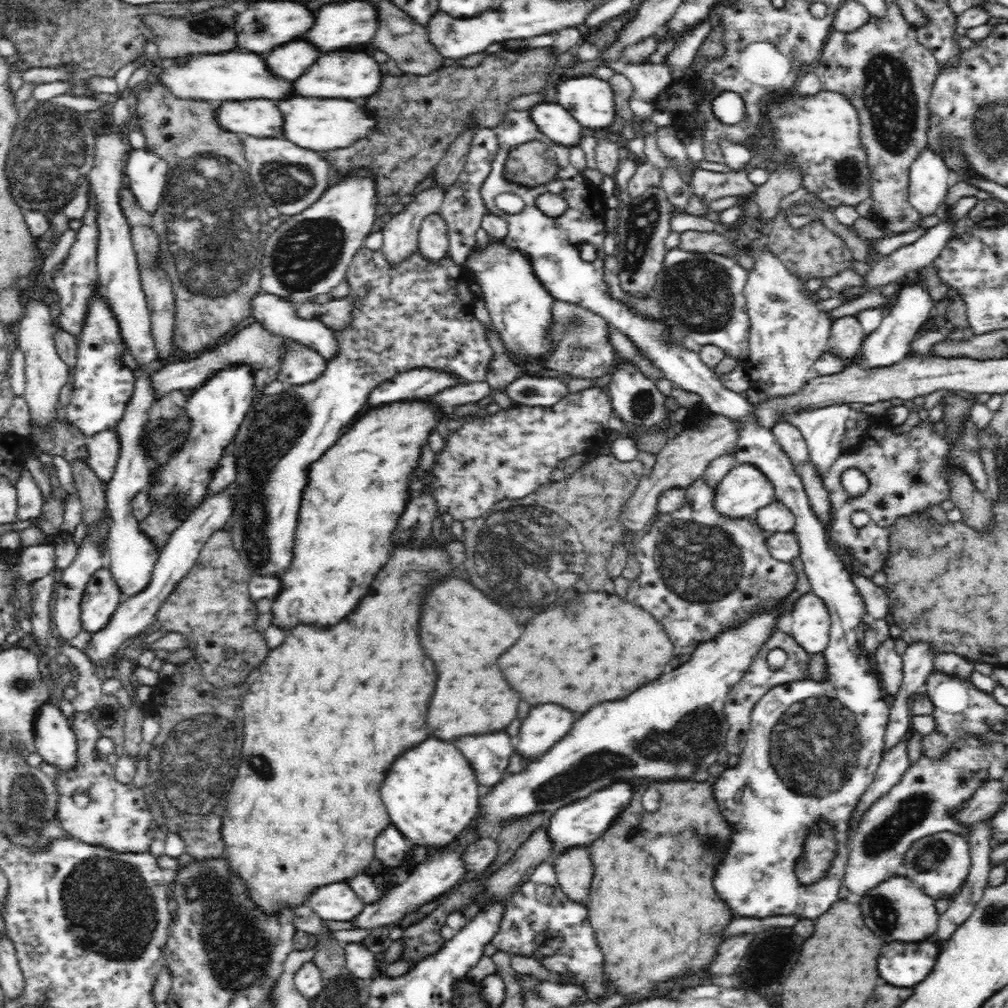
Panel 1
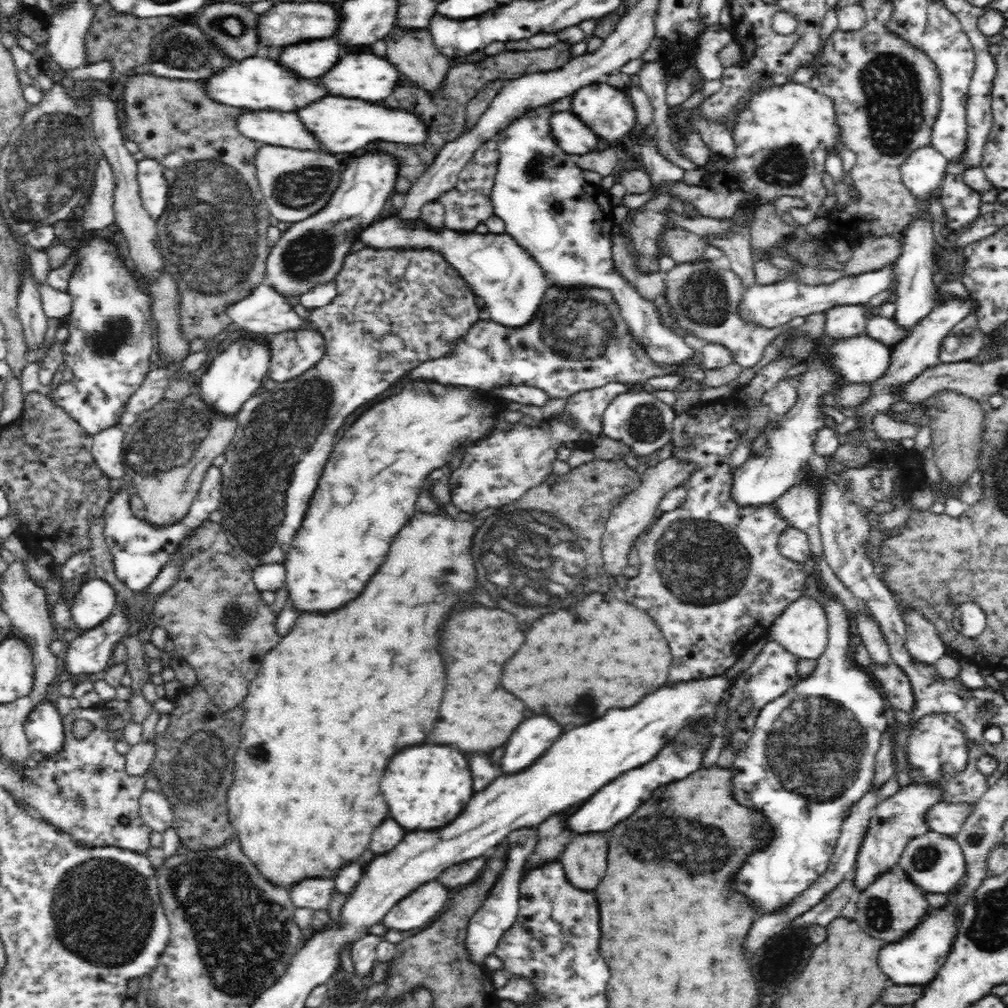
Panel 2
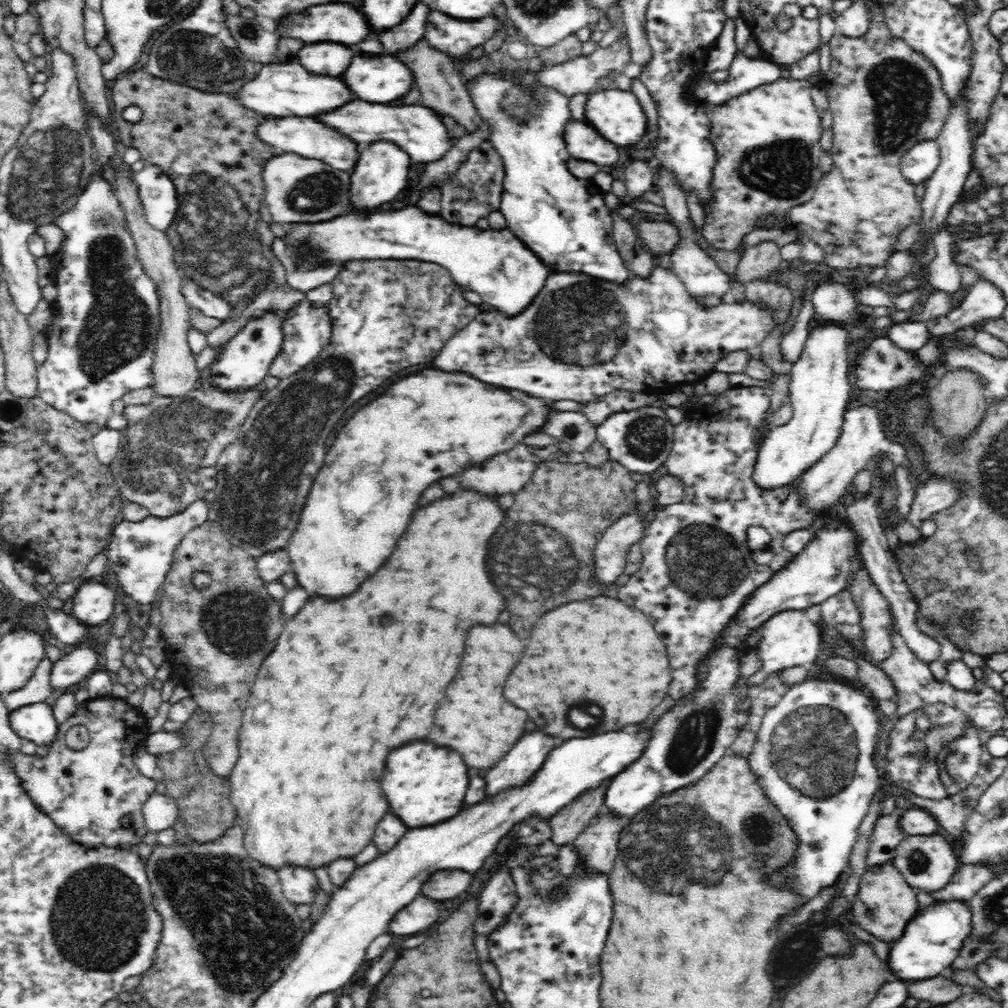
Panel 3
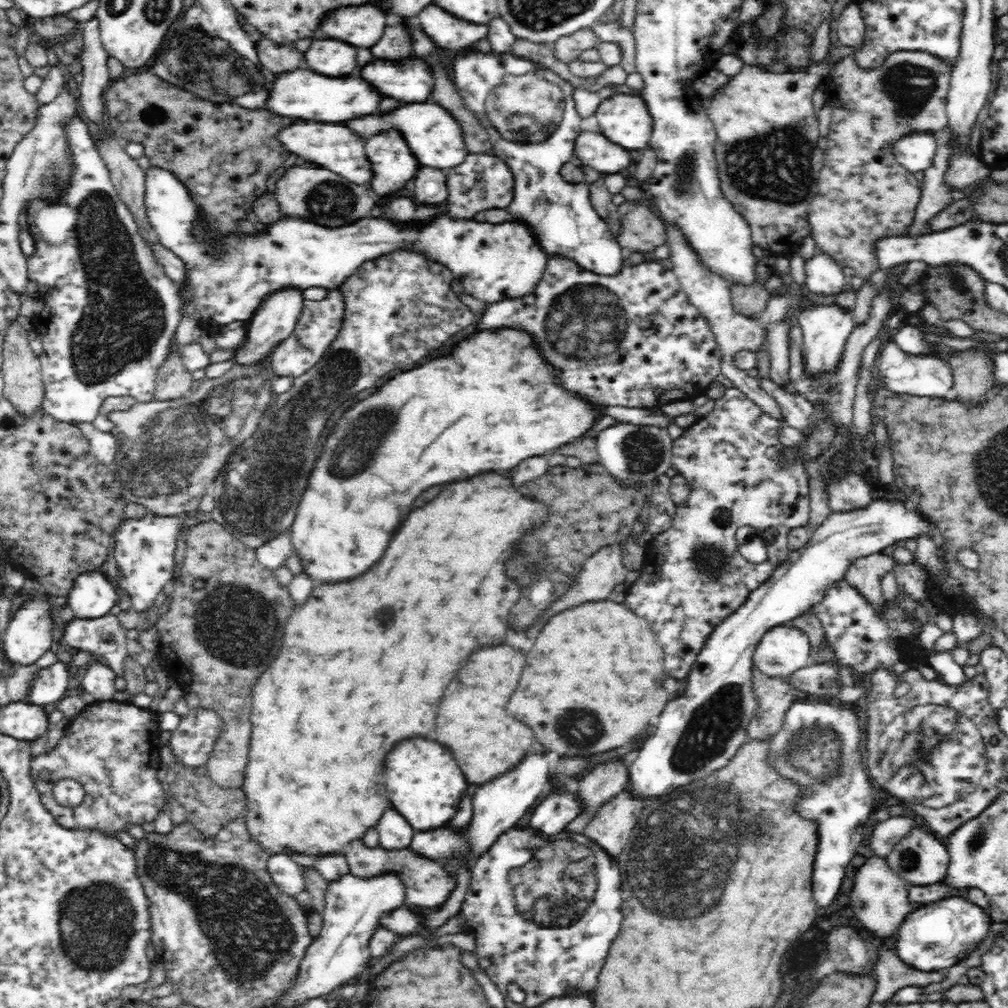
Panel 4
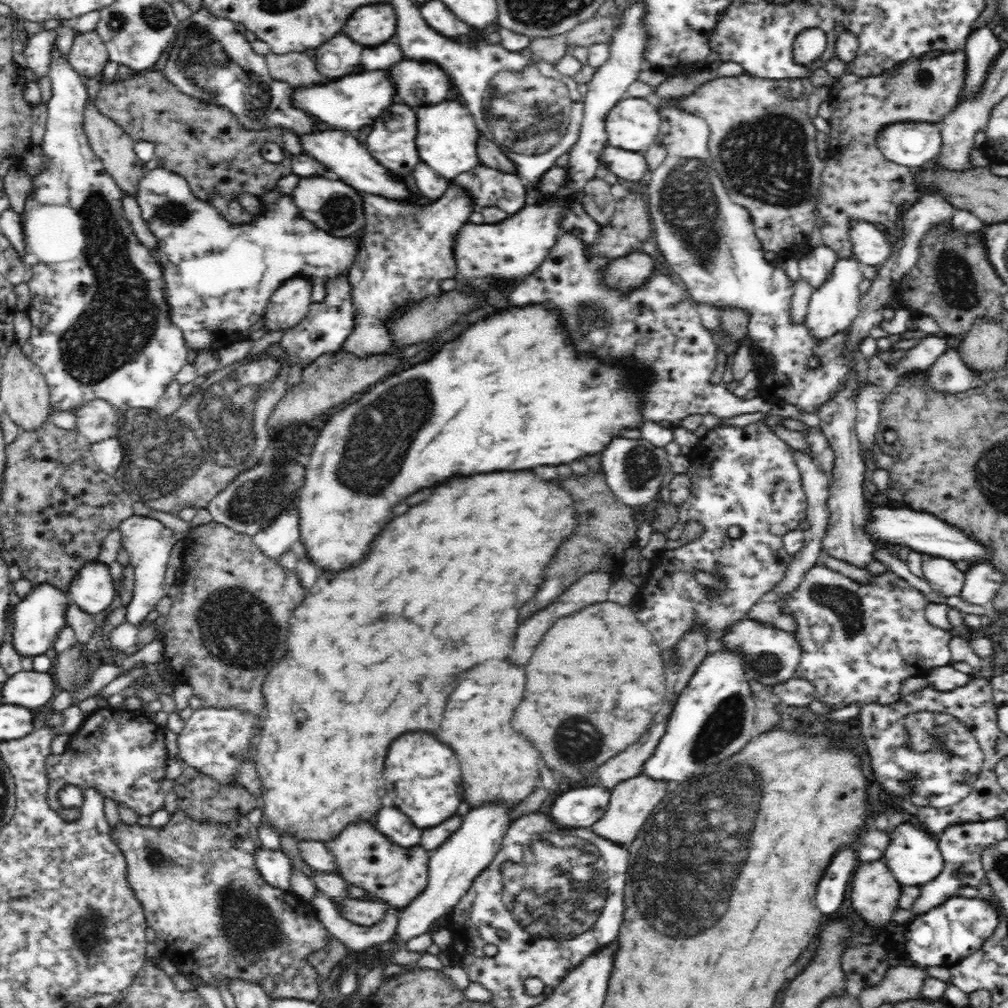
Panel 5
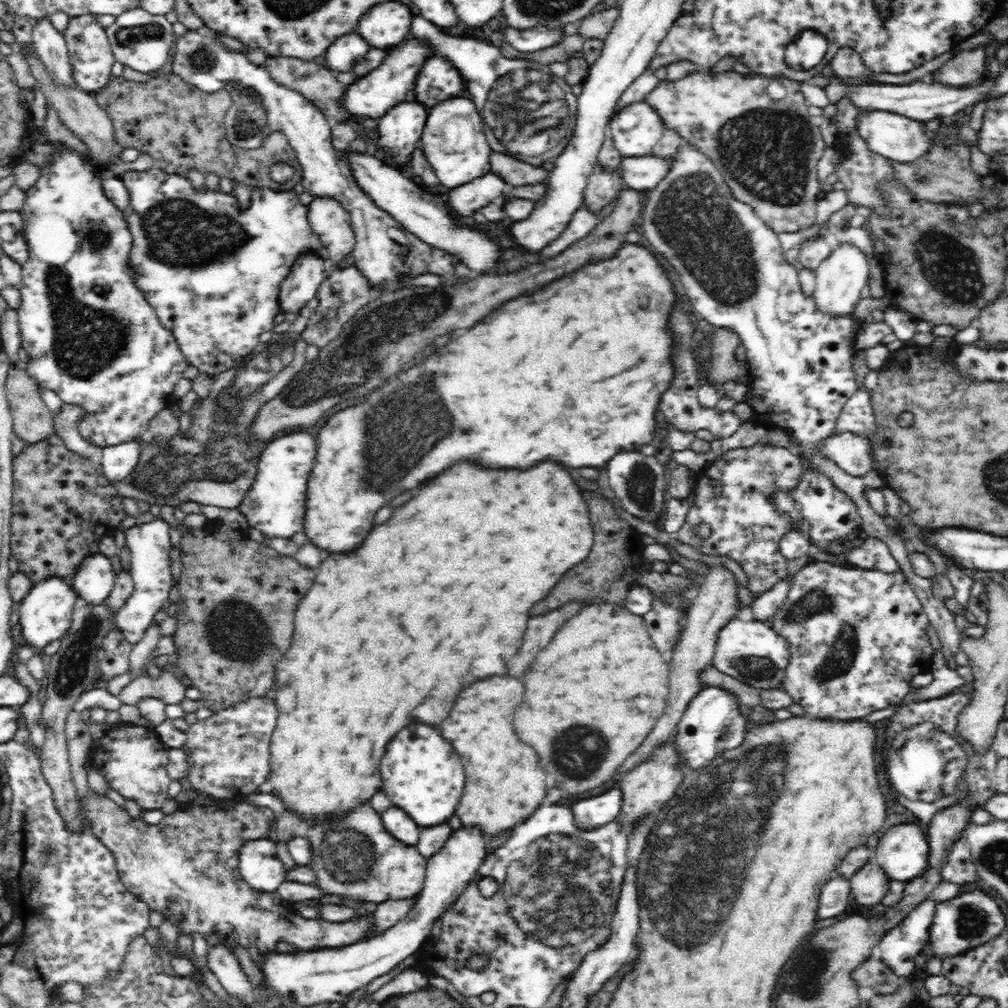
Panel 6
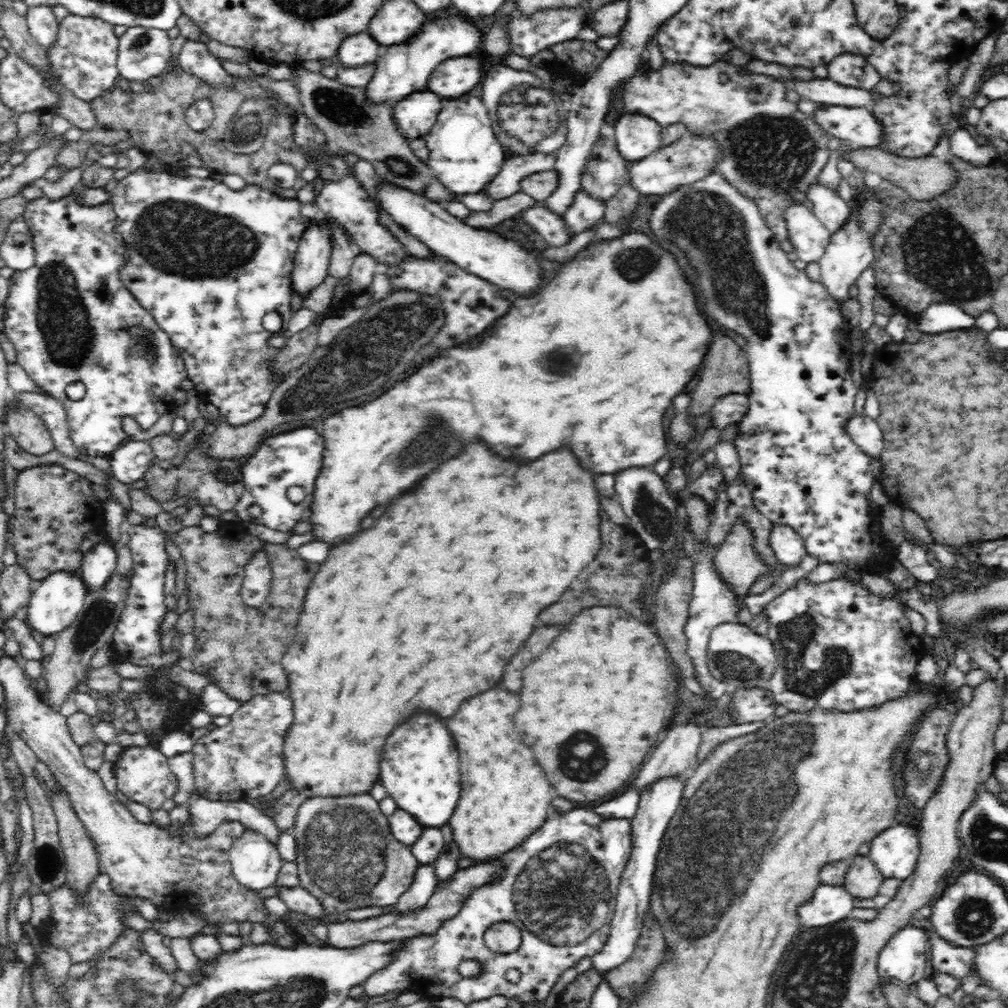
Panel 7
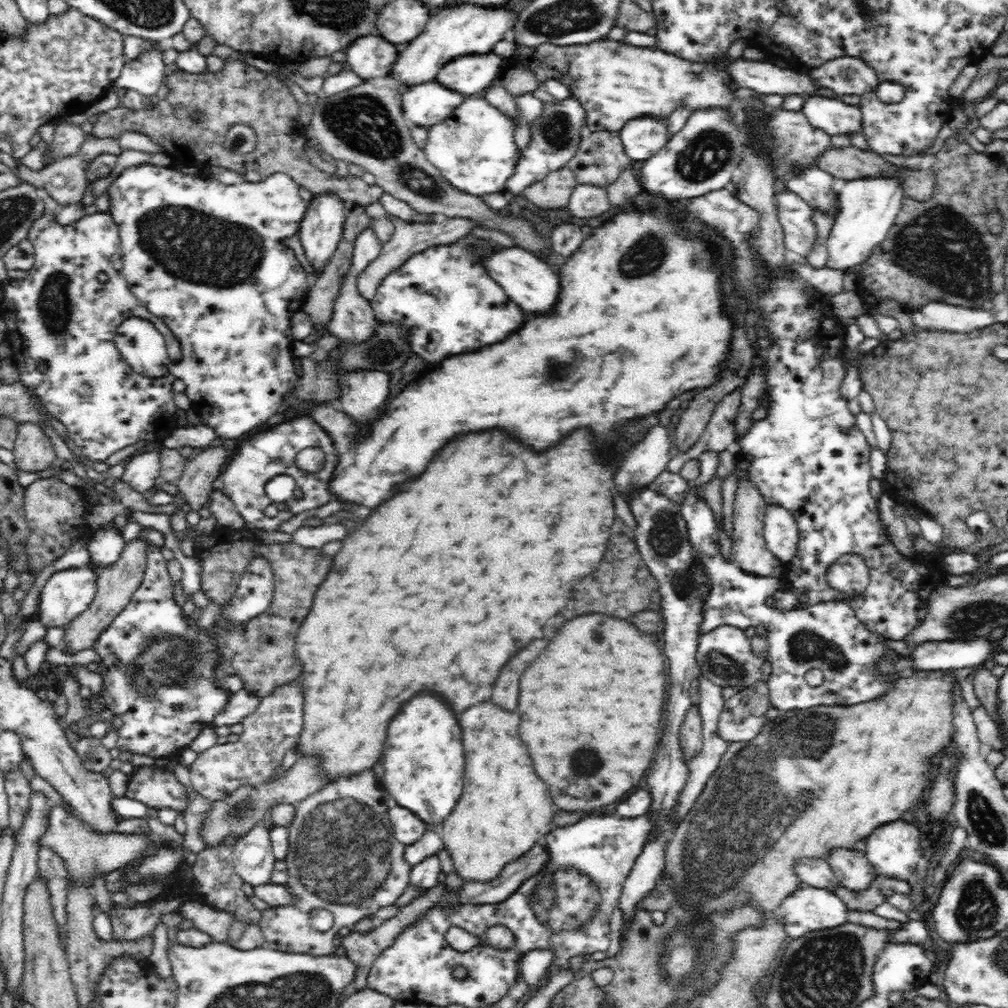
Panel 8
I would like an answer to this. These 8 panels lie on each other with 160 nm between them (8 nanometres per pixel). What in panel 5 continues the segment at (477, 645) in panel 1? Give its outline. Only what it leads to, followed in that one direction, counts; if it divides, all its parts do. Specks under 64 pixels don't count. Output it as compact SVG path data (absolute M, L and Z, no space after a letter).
M488 660L456 678L456 688L448 698L444 722L436 736L448 744L460 760L464 796L470 808L476 806L476 802L484 802L484 798L488 798L488 802L501 800L515 807L540 786L538 780L544 760L540 752L512 728L512 714L516 702L520 702L520 694L524 694L524 686L524 668L504 660Z

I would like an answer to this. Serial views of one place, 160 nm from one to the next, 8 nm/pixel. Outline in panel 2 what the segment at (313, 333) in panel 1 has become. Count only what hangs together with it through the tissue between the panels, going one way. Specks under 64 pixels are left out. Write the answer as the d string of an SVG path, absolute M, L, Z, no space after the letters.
M260 283L252 294L228 308L228 315L238 326L242 326L242 333L259 337L312 327L310 320L299 318L287 297L267 283Z

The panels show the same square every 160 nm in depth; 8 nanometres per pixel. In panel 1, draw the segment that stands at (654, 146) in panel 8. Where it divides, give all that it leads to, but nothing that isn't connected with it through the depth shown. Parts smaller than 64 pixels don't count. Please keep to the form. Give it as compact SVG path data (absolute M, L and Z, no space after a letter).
M593 75L570 77L557 86L558 105L587 131L615 125L614 92L608 81Z

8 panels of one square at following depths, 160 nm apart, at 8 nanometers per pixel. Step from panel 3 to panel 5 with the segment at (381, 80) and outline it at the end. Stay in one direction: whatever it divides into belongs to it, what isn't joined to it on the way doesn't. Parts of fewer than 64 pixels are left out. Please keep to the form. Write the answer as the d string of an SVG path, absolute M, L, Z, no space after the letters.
M406 60L390 70L398 86L398 96L408 106L440 103L450 92L450 78L438 64Z

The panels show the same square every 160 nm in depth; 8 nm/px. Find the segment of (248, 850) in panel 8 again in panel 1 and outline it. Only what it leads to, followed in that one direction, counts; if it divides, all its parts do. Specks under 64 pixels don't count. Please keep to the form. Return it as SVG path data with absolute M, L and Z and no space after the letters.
M342 882L322 886L320 890L316 890L316 894L312 894L312 902L308 902L308 908L324 921L336 922L352 921L362 912L365 905L354 890Z

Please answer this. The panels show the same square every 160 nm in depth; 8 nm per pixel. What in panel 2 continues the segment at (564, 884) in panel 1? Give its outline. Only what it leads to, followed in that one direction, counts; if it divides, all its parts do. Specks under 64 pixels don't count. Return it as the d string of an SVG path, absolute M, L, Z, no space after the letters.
M588 833L586 836L571 839L565 846L564 852L560 853L558 861L564 869L565 880L568 880L568 884L573 888L596 890L600 878L604 878L604 840L606 836L602 833Z

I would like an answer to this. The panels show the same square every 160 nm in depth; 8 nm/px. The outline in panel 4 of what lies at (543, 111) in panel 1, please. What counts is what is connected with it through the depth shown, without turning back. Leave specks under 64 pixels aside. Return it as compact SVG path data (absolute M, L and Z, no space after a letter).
M581 132L574 142L575 161L586 169L596 169L603 176L620 173L631 165L628 150L608 141L601 133Z

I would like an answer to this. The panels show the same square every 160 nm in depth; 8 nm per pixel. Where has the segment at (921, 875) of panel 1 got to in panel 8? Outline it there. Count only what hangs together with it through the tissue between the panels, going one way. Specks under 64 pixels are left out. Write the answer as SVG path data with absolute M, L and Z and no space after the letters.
M896 820L866 837L865 856L878 875L907 881L923 856L916 826Z

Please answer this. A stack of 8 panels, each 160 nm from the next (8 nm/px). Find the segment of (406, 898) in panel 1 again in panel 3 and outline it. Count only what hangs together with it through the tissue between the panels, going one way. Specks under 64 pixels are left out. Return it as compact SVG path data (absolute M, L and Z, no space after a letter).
M418 894L408 906L404 906L392 918L389 932L407 937L415 935L416 932L430 929L442 909L444 909L443 900Z

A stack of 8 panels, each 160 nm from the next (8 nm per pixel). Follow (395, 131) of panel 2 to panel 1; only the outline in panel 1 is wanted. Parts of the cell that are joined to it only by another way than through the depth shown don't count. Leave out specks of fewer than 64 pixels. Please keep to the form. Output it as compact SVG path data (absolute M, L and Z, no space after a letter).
M298 96L292 100L280 100L278 108L286 120L282 137L314 152L336 150L340 146L348 147L354 144L352 138L356 138L356 134L370 134L370 130L376 126L376 119L370 113L360 114L360 110L356 110L356 102L350 100L338 100L338 98L316 100L316 98Z

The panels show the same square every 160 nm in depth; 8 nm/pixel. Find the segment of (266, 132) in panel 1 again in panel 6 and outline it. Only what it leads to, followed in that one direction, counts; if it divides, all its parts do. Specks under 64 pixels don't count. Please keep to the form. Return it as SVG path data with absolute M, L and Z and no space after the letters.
M352 153L352 156L342 161L349 166L356 184L376 203L376 206L388 211L402 228L419 236L424 243L455 253L462 263L478 275L492 272L492 268L500 262L502 250L497 242L467 225L454 224L455 216L451 216L444 200L428 193L417 181L408 178L403 172L382 164L374 156L366 156L366 153Z

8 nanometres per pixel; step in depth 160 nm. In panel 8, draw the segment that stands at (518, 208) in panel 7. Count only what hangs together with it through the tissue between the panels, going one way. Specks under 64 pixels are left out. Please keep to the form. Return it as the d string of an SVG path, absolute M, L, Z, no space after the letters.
M397 217L394 218L393 223L394 234L392 234L388 242L382 244L380 254L372 262L369 262L360 274L356 274L360 296L363 296L367 301L374 298L382 280L399 266L402 266L404 262L407 262L411 256L432 246L455 244L457 241L462 240L464 236L470 235L472 228L475 226L481 227L471 218L447 218L438 223L412 223Z

